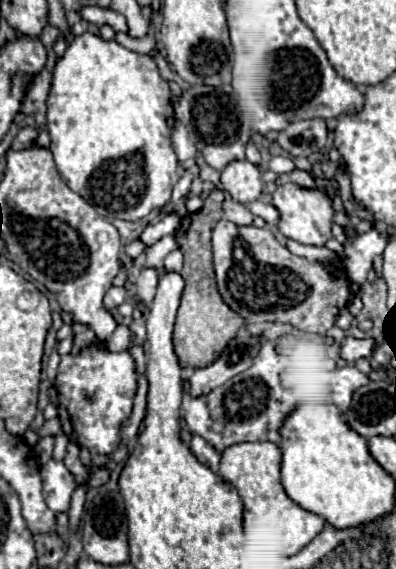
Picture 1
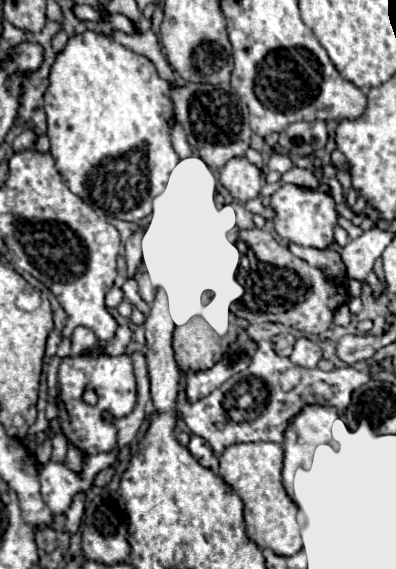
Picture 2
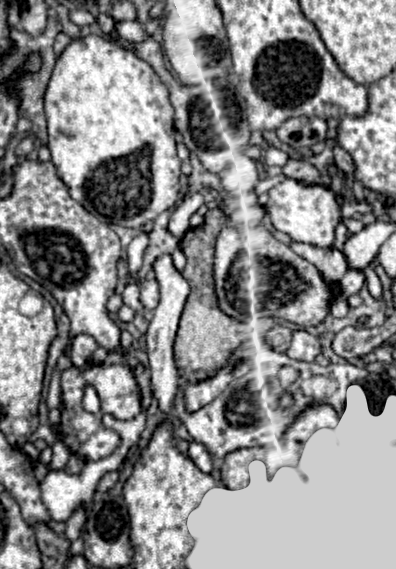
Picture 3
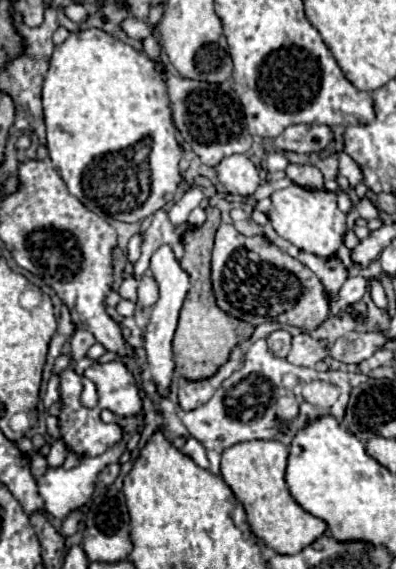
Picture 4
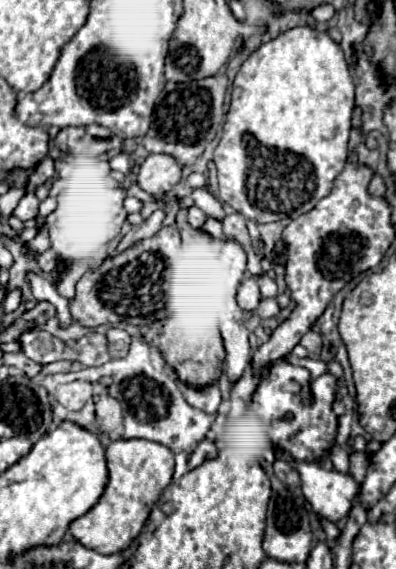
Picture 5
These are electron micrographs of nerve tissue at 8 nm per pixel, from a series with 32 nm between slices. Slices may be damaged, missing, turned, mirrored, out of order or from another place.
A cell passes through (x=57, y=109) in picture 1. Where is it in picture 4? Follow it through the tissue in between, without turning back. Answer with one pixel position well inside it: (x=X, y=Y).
(x=110, y=133)

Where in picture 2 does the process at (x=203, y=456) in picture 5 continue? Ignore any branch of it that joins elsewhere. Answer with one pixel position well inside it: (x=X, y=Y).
(x=197, y=446)

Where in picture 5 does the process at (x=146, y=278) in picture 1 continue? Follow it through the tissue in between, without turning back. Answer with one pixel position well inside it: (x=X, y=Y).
(x=248, y=297)

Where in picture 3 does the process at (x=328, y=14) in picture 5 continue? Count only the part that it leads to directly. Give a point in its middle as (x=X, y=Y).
(x=80, y=18)

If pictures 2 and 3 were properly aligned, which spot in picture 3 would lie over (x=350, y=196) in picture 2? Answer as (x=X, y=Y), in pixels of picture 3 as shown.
(x=349, y=190)

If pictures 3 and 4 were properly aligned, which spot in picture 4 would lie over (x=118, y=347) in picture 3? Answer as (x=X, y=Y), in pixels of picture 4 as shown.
(x=117, y=341)

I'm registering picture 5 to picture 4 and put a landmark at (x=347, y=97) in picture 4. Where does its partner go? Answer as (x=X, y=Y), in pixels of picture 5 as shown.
(x=48, y=97)

